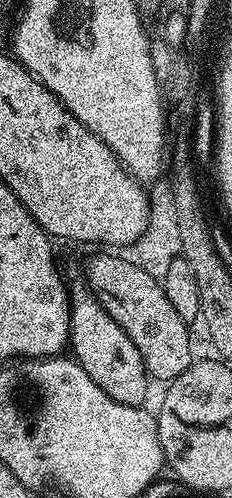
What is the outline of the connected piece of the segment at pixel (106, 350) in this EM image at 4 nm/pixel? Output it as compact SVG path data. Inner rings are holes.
M78 281L78 284L69 288L70 292L70 341L69 350L72 357L112 397L112 401L120 401L120 405L132 405L141 407L147 401L146 394L152 386L151 380L146 374L146 366L140 357L140 349L132 345L132 337L104 313L104 305L94 299L85 282Z

